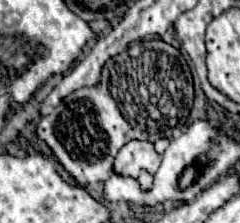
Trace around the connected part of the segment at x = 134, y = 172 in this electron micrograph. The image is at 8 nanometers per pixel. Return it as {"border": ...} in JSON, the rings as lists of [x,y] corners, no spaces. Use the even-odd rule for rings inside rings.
{"border":[[[129,141],[117,155],[113,169],[119,175],[139,177],[139,171],[145,169],[149,173],[155,173],[159,169],[159,155],[153,149],[153,143],[147,141]]]}

